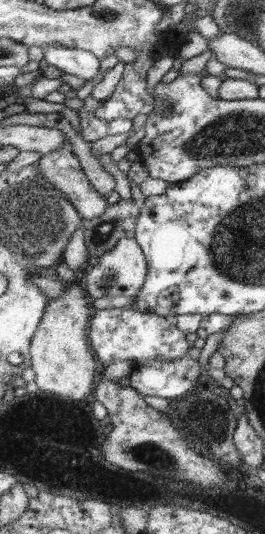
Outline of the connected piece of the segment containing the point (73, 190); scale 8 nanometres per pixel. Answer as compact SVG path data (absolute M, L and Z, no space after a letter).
M70 146L42 156L38 161L38 170L56 188L55 192L70 199L87 221L100 217L108 209L107 197L90 186L88 175Z

